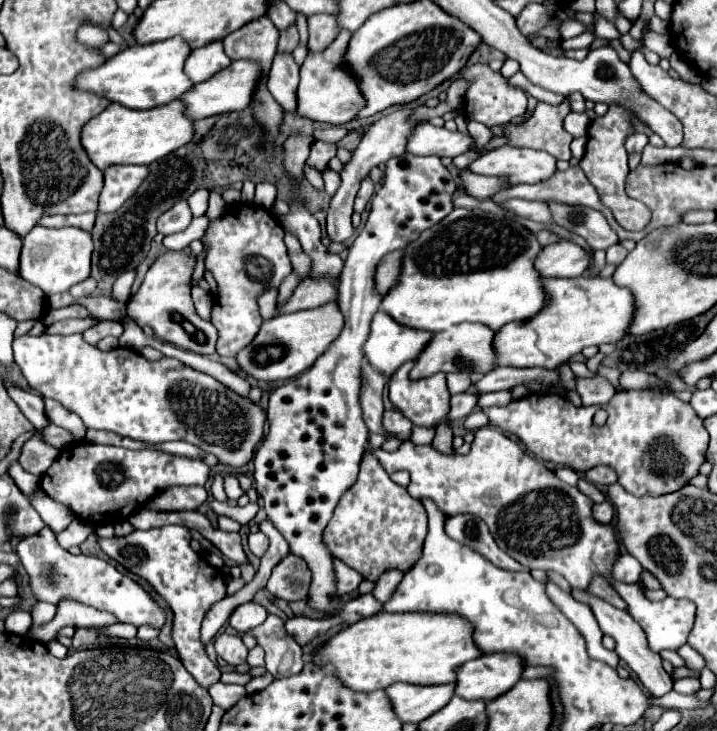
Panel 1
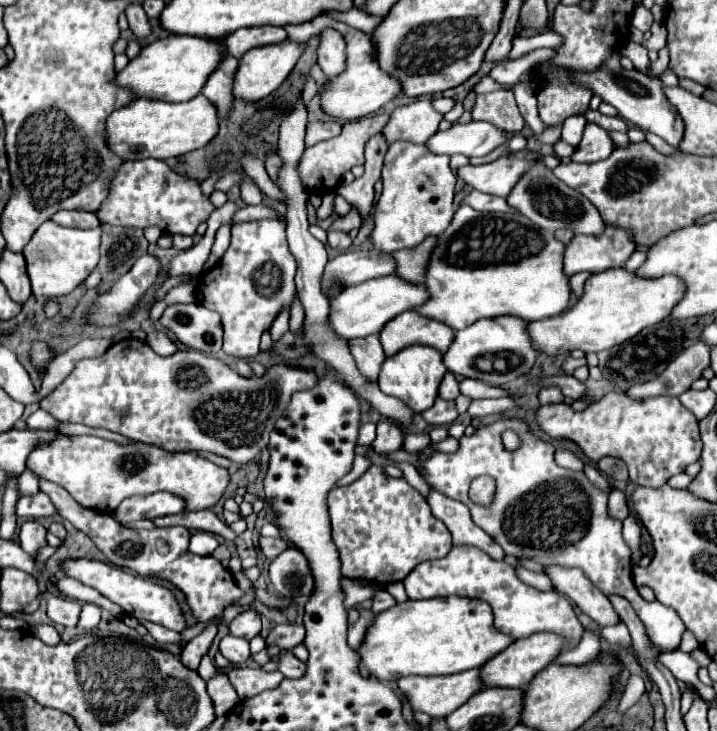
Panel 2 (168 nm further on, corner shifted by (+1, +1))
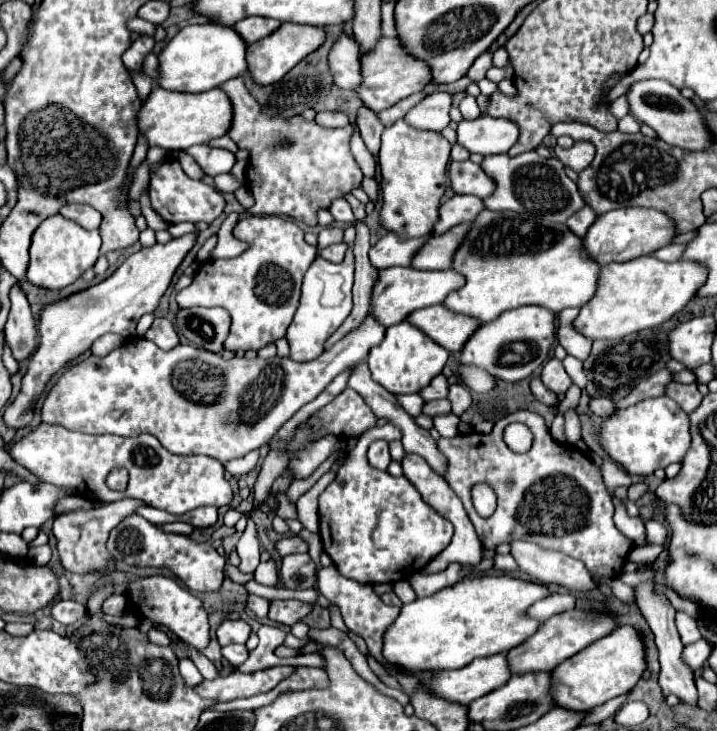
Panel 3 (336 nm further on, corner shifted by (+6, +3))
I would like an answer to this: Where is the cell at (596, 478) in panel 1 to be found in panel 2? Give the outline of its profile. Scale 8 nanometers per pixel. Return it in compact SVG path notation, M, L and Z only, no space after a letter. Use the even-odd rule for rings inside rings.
M604 457L602 461L598 461L598 469L600 469L608 479L628 481L626 465L624 465L620 459L616 459L616 457Z

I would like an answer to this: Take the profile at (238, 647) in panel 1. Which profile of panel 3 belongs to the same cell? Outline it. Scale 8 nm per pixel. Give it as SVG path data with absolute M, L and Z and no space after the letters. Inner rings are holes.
M231 643L231 645L225 645L223 649L221 649L221 653L223 653L223 657L231 663L231 665L235 665L235 667L239 667L243 661L245 661L245 657L247 657L247 647L245 645L237 645L237 643Z

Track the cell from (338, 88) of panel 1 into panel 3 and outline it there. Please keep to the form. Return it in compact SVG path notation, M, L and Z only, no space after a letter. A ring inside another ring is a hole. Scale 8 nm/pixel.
M381 37L373 49L361 51L361 85L357 87L357 95L365 107L371 111L381 111L395 105L399 99L419 93L431 81L429 69L423 61L417 61L403 53L397 39Z

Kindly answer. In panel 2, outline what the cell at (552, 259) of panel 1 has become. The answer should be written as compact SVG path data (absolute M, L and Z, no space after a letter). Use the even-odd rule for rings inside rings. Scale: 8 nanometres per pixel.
M606 225L602 235L576 235L568 243L566 253L564 253L564 271L566 271L566 275L574 275L578 271L600 273L600 271L606 271L612 267L622 267L634 251L636 251L636 243L634 243L632 231Z

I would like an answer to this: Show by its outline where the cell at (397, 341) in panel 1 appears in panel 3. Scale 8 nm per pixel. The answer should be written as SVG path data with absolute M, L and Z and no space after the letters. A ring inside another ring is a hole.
M443 305L417 309L407 317L407 321L417 329L425 331L427 337L445 347L449 353L457 353L465 343L465 337L469 337L469 333L473 333L479 323L471 317L461 317L445 309Z

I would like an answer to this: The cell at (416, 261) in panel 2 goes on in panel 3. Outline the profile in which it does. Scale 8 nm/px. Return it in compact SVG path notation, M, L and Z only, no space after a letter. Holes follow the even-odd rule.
M465 223L451 227L449 231L437 235L433 233L427 243L413 255L411 267L421 271L441 271L449 269L449 261L453 257L453 249L457 249L457 241L465 237Z

